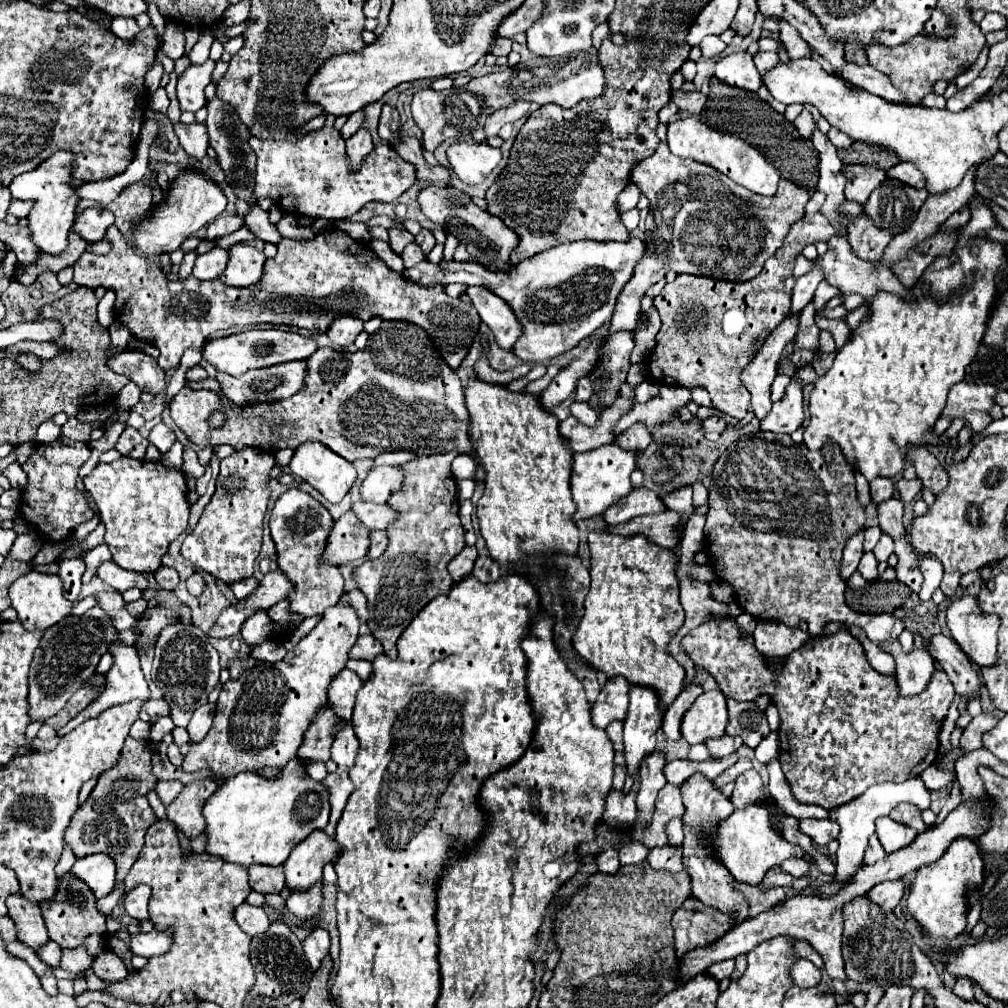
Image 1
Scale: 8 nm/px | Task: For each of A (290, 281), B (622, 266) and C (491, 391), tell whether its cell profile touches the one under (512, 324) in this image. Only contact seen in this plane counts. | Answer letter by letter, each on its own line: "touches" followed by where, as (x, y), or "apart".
A: touches (478, 315)
B: touches (507, 304)
C: apart

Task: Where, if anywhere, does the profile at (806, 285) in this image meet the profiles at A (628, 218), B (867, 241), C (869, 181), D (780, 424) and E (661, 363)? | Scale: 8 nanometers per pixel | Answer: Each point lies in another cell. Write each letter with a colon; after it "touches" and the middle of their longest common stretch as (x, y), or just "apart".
A: apart
B: apart
C: apart
D: apart
E: touches (790, 297)

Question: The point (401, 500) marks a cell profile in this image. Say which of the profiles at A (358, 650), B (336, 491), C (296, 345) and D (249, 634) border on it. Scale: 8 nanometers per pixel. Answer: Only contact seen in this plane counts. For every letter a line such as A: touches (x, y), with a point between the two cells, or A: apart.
A: touches (379, 642)
B: apart
C: apart
D: apart

